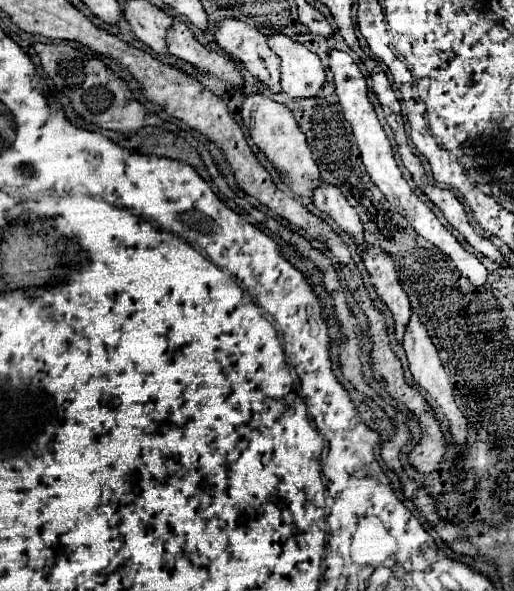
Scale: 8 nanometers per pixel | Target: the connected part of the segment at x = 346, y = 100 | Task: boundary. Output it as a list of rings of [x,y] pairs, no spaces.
[[[330,49],[328,51],[328,59],[330,59],[330,71],[332,71],[332,77],[334,77],[334,85],[336,85],[336,95],[340,99],[340,107],[344,111],[344,117],[346,121],[352,125],[352,135],[356,139],[356,145],[360,149],[360,157],[362,157],[362,163],[370,175],[370,179],[374,181],[374,185],[384,193],[384,197],[388,199],[390,205],[394,205],[398,209],[398,213],[414,227],[414,231],[418,235],[422,235],[426,241],[430,241],[432,245],[441,250],[447,257],[450,257],[458,271],[468,277],[474,285],[482,285],[486,281],[486,267],[480,263],[480,259],[466,251],[462,243],[458,243],[458,239],[440,223],[440,219],[434,215],[434,211],[424,203],[420,201],[420,197],[412,191],[412,187],[406,183],[396,159],[394,159],[394,151],[392,151],[392,145],[376,117],[376,111],[374,111],[374,105],[370,103],[368,99],[368,87],[366,87],[366,79],[360,71],[360,67],[356,65],[356,61],[344,53],[344,51],[338,51],[338,49]]]

